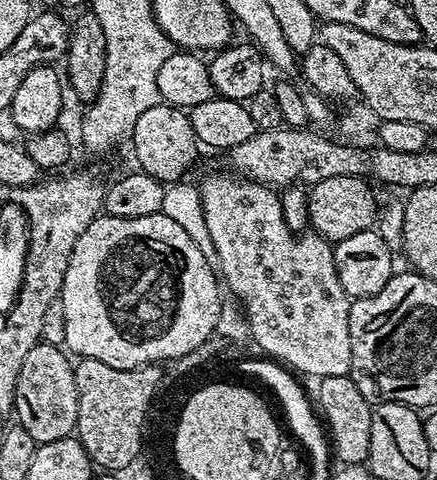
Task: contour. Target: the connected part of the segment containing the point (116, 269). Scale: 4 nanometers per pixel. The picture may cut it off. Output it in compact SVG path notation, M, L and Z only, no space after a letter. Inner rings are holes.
M162 211L148 214L148 218L128 218L127 220L100 214L92 222L92 226L88 226L88 230L80 234L80 242L76 242L76 250L72 250L72 258L68 261L68 274L64 274L64 286L60 299L64 306L65 347L75 357L104 362L107 366L116 366L116 370L132 370L142 368L145 364L158 364L179 359L182 355L196 349L210 336L215 335L217 320L220 318L224 303L221 291L223 292L223 289L220 287L219 277L208 256L201 252L196 242L188 236L187 231L179 223L166 217Z

